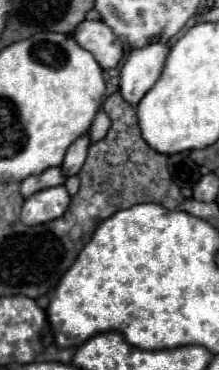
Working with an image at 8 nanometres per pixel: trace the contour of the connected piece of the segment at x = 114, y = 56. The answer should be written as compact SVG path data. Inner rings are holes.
M85 20L75 30L75 40L81 48L87 48L101 64L101 68L115 68L123 56L123 42L113 34L113 30L101 20Z

